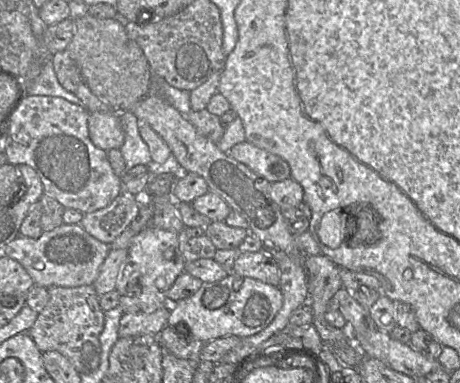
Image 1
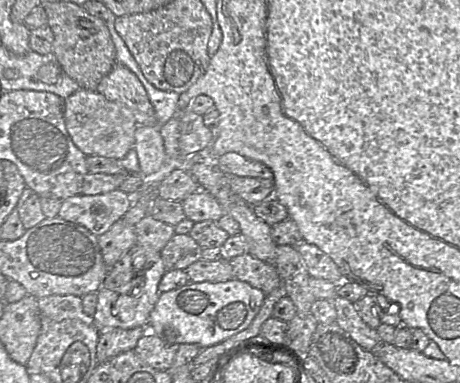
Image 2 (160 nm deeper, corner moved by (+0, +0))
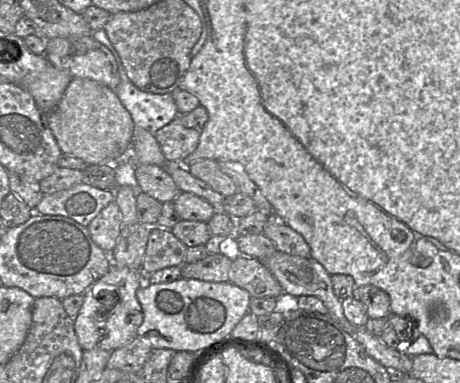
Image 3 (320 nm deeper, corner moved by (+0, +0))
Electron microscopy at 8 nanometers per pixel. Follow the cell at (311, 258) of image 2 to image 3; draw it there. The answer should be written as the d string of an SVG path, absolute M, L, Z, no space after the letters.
M274 215L265 223L262 234L273 241L278 251L303 258L311 256L310 246L305 239Z

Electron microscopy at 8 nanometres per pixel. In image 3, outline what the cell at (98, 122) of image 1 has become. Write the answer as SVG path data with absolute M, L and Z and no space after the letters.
M71 78L61 101L50 114L46 115L46 119L47 119L48 127L51 130L63 155L69 155L72 157L80 158L84 162L86 162L88 165L89 164L113 165L115 167L116 165L119 165L116 162L117 159L121 157L122 155L125 155L128 152L129 148L132 147L132 138L133 138L133 133L135 130L135 124L132 120L130 113L123 106L123 104L121 103L117 95L114 93L114 91L112 91L107 86L103 85L102 83L94 81L94 80L84 79L84 78Z

